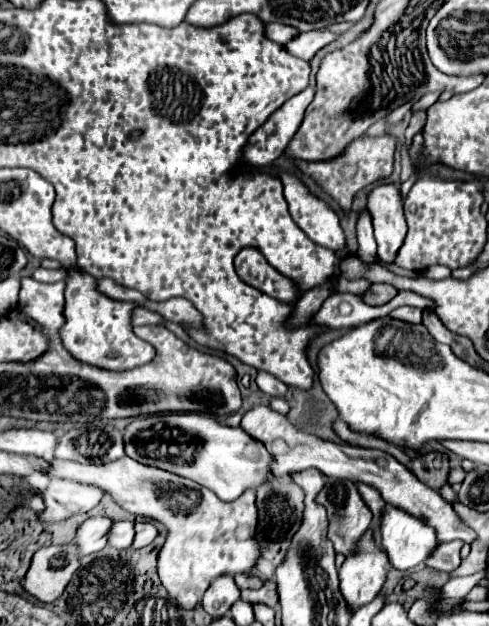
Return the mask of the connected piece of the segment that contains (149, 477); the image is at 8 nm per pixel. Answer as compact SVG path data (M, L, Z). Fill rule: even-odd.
M130 457L104 465L52 459L44 475L48 479L68 479L100 487L122 509L164 523L168 539L158 555L158 575L168 595L184 609L194 609L198 605L200 595L208 589L212 579L224 573L250 573L262 557L262 545L258 541L258 509L252 491L226 503L212 491L208 495L206 487L200 487L190 479L142 465Z

